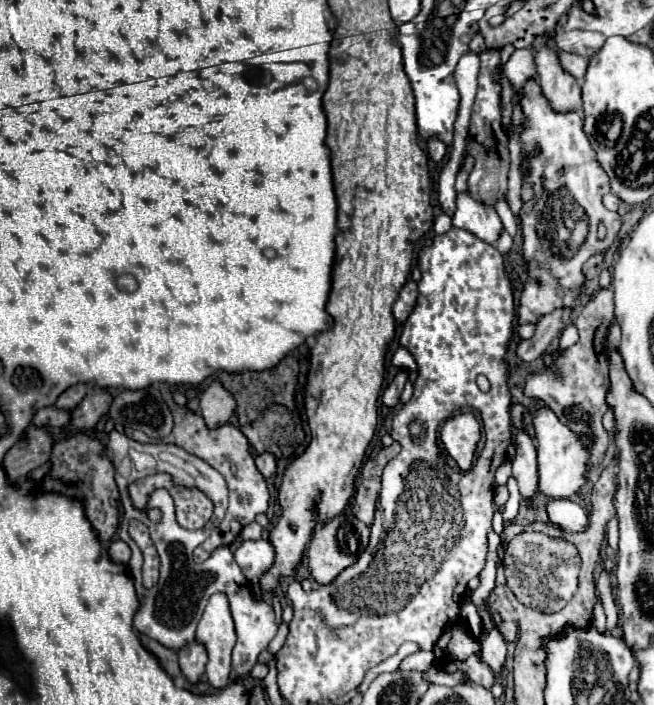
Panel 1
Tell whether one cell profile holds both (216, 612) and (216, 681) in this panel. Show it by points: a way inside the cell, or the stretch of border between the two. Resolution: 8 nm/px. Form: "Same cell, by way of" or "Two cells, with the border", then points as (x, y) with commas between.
Same cell, by way of (215, 647)

